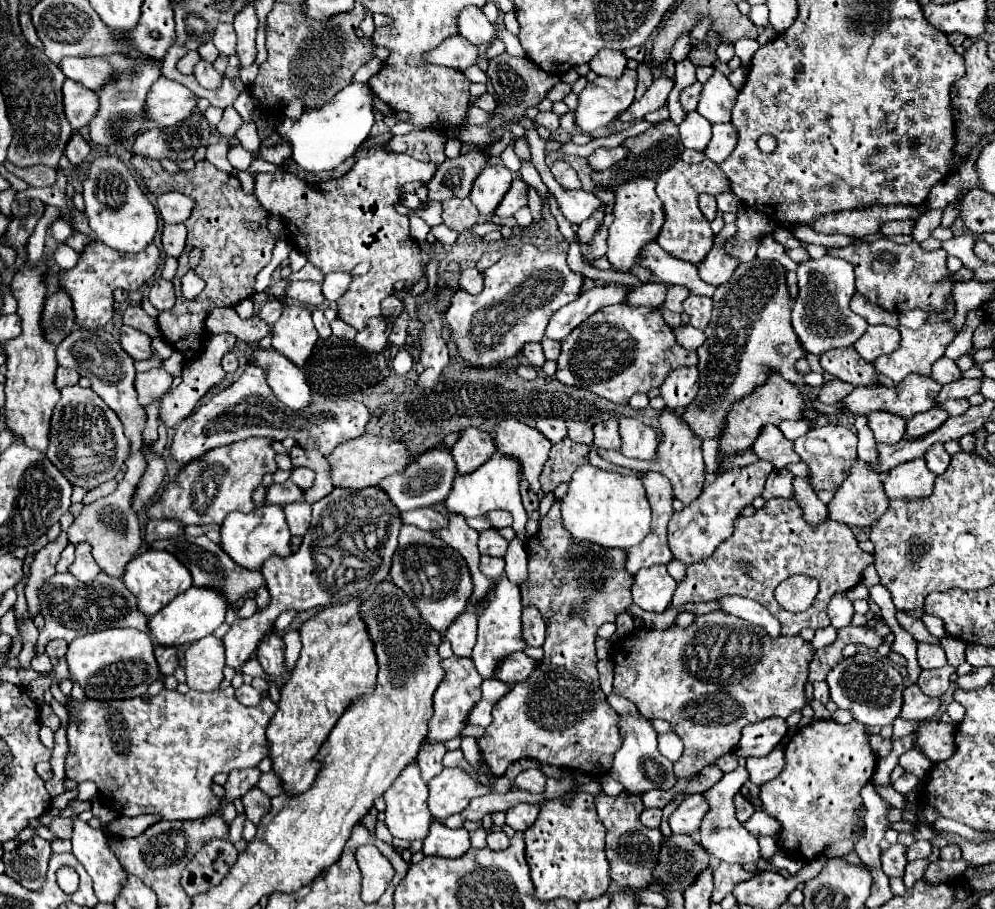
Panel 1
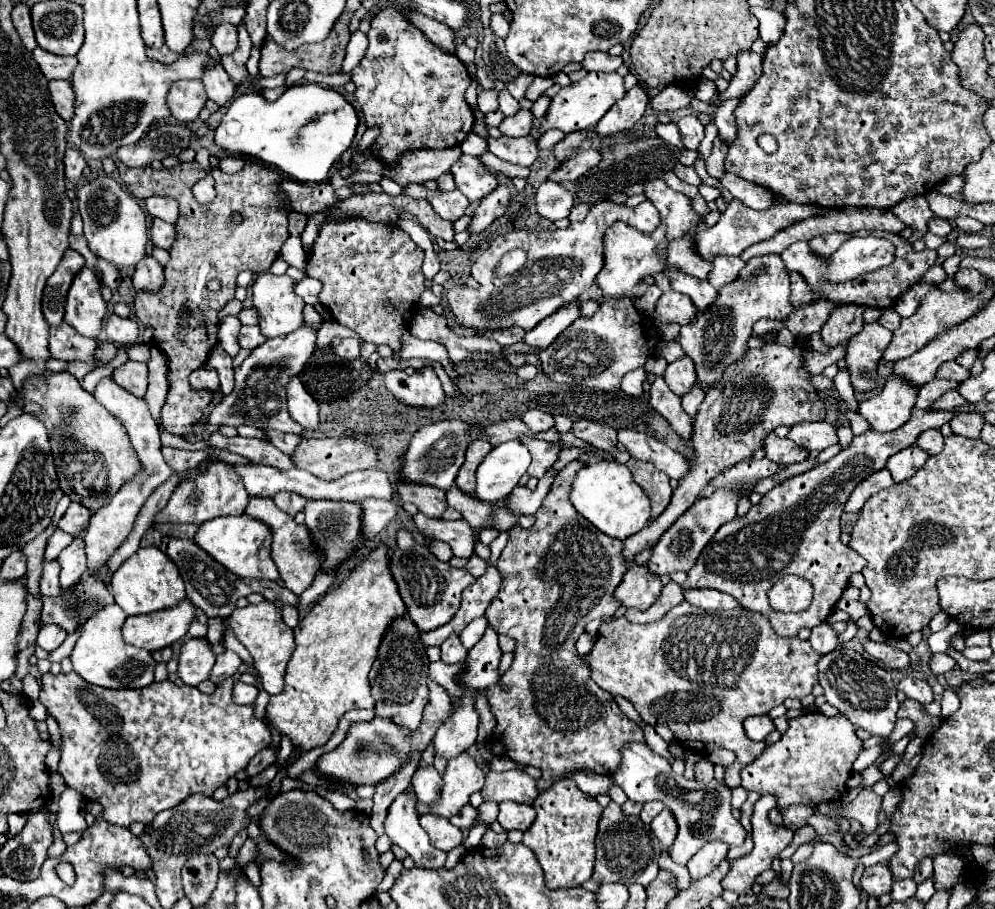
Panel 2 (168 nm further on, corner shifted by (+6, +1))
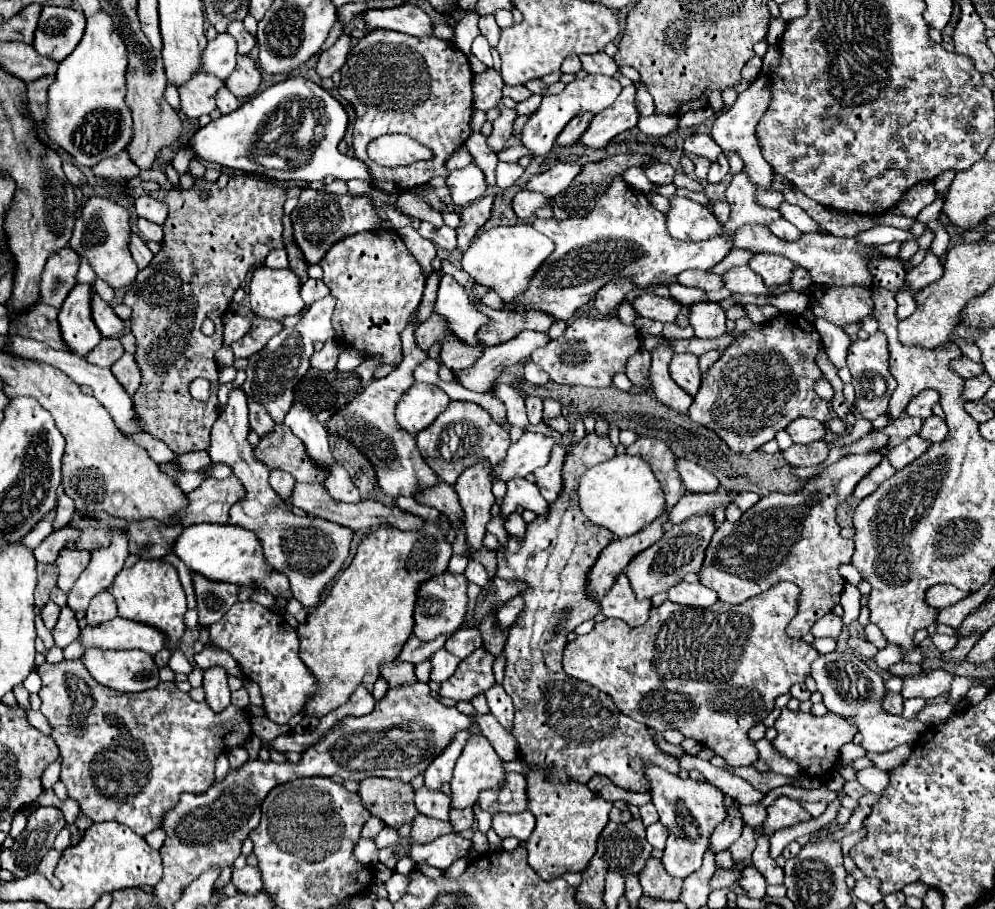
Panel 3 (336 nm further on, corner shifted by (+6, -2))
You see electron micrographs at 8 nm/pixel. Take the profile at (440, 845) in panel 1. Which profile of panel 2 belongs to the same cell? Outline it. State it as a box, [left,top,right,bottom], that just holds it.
[421,815,463,851]

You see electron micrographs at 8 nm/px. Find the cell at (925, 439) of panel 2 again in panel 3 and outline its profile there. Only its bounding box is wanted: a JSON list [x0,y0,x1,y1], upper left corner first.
[919,416,947,442]

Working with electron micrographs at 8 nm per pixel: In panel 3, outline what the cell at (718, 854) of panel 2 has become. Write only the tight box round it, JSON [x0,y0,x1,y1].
[711,802,743,852]

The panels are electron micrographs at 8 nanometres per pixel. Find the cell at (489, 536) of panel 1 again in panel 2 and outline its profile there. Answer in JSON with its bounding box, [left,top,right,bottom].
[413,513,479,559]

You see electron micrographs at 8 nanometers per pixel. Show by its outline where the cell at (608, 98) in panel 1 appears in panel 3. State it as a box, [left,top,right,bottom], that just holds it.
[521,74,621,156]

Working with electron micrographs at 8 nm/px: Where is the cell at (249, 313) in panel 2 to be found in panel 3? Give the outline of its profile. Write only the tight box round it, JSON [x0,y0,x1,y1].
[223,314,251,346]

